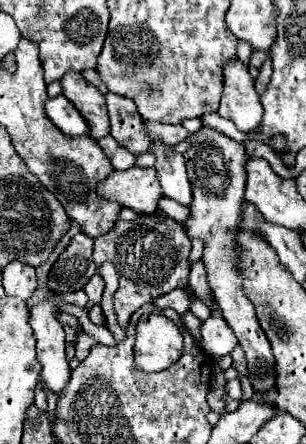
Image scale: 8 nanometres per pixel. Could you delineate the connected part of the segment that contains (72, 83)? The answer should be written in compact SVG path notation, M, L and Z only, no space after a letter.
M67 72L59 80L59 84L63 88L63 96L67 96L89 122L89 128L91 128L89 136L91 138L107 136L109 118L107 118L107 108L105 108L105 96L99 92L99 88L89 84L79 72Z

